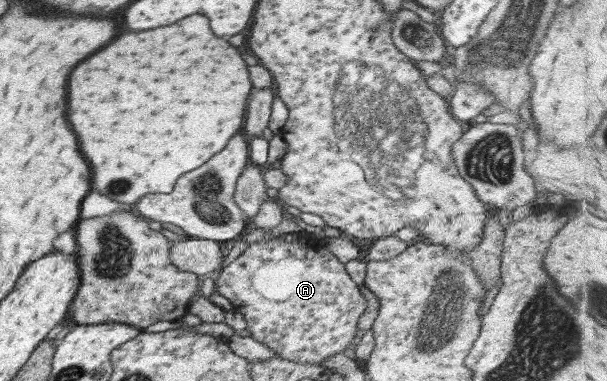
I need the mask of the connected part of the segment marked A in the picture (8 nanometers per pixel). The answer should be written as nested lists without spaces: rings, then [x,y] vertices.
[[[299,233],[275,234],[268,240],[250,243],[249,247],[229,265],[216,274],[219,294],[226,297],[247,322],[246,334],[277,352],[279,357],[300,364],[318,364],[351,344],[358,333],[357,322],[367,308],[359,286],[347,273],[331,250],[319,241],[307,241]]]

